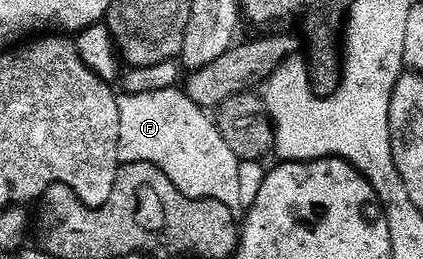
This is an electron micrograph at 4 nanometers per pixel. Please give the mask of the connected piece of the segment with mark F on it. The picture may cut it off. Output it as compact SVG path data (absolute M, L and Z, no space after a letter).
M185 89L146 90L143 94L119 97L122 132L118 146L123 163L147 162L163 171L187 200L207 198L238 206L242 202L243 163L228 148L217 121L196 105Z

